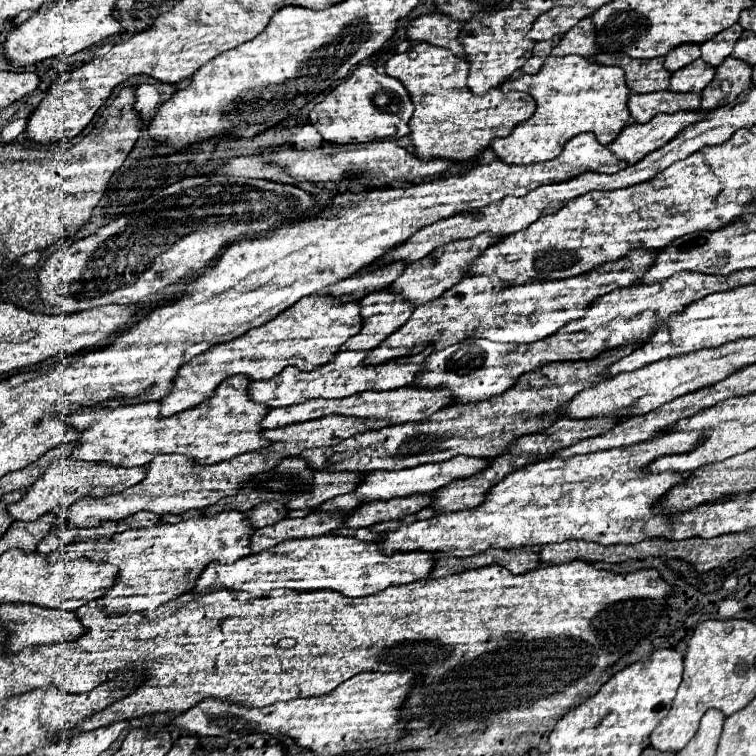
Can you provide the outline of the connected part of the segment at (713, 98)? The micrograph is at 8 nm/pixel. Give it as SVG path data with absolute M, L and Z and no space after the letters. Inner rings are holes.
M727 57L727 61L723 61L717 67L715 79L703 89L701 93L701 109L703 111L713 111L717 107L723 107L731 101L735 101L735 97L739 97L743 91L751 89L751 65Z

